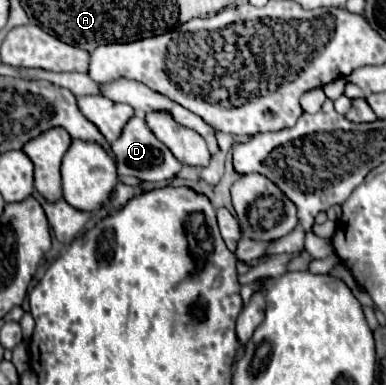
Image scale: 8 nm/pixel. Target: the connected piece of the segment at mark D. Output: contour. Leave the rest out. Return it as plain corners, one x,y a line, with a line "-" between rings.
133,117
125,125
121,137
117,141
113,141
111,145
113,145
113,153
115,153
115,163
117,163
119,175
135,175
135,177
139,177
145,183
161,183
161,181
167,181
167,179
175,177
181,171
181,163
153,135
153,131
147,127
143,117

